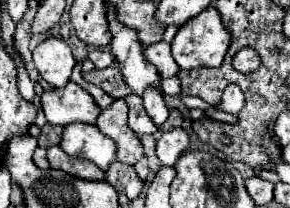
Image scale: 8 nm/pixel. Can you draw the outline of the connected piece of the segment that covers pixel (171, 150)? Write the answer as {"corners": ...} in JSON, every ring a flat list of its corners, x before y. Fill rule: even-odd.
{"corners":[[173,129,159,135,155,155,161,161,161,165,175,165,177,157,183,151,187,151,187,147,189,147,189,135,183,129]]}

